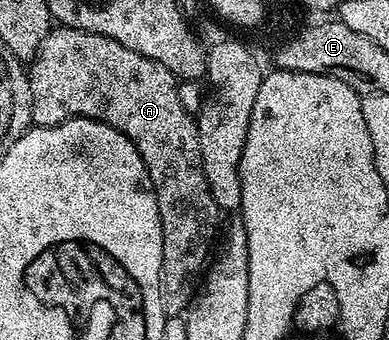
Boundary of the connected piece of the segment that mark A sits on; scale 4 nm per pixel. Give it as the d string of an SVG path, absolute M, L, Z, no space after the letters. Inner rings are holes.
M59 25L47 34L45 41L41 41L38 53L35 55L34 59L30 60L27 80L29 81L29 89L31 90L31 121L34 126L55 127L58 123L63 123L69 117L98 117L102 122L108 123L113 129L117 129L122 135L129 137L135 142L135 148L139 150L141 157L145 161L145 169L149 173L151 184L155 190L157 209L161 213L161 229L163 230L163 270L161 272L163 314L167 317L182 316L189 307L189 295L187 299L187 282L189 282L199 270L199 274L204 270L205 264L212 254L213 244L216 242L215 230L219 227L221 210L213 199L213 193L210 192L209 181L206 180L205 173L202 171L202 157L201 149L198 145L198 125L196 123L196 116L187 112L184 106L181 105L181 98L178 97L179 83L177 82L177 76L169 69L165 69L165 65L161 65L157 61L153 61L149 57L145 57L141 53L137 53L133 49L129 49L125 45L113 41L109 37L95 35L92 31L80 31L78 27L65 27Z

